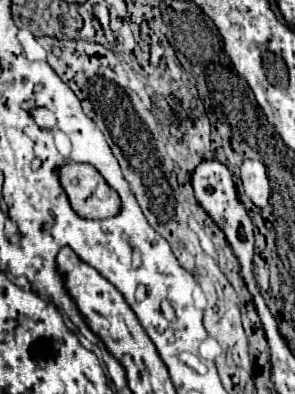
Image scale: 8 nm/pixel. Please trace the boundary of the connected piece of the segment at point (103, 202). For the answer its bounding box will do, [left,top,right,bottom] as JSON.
[61,164,121,218]

